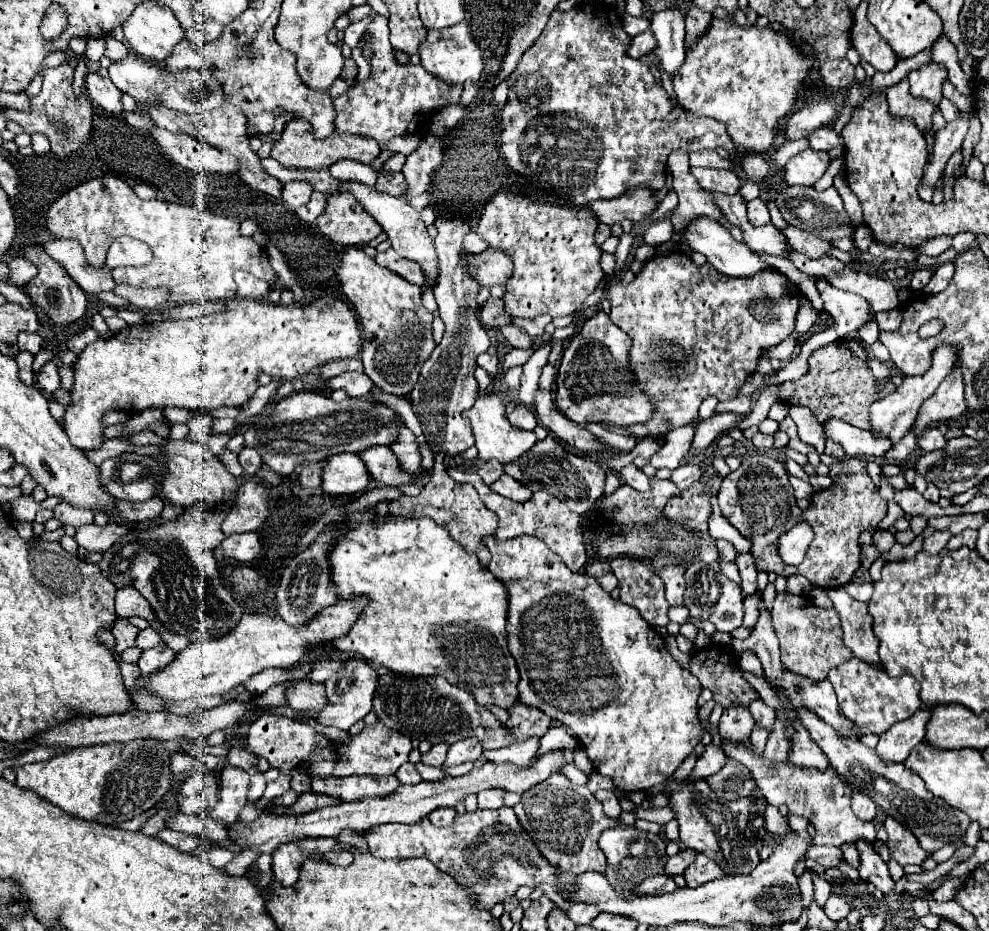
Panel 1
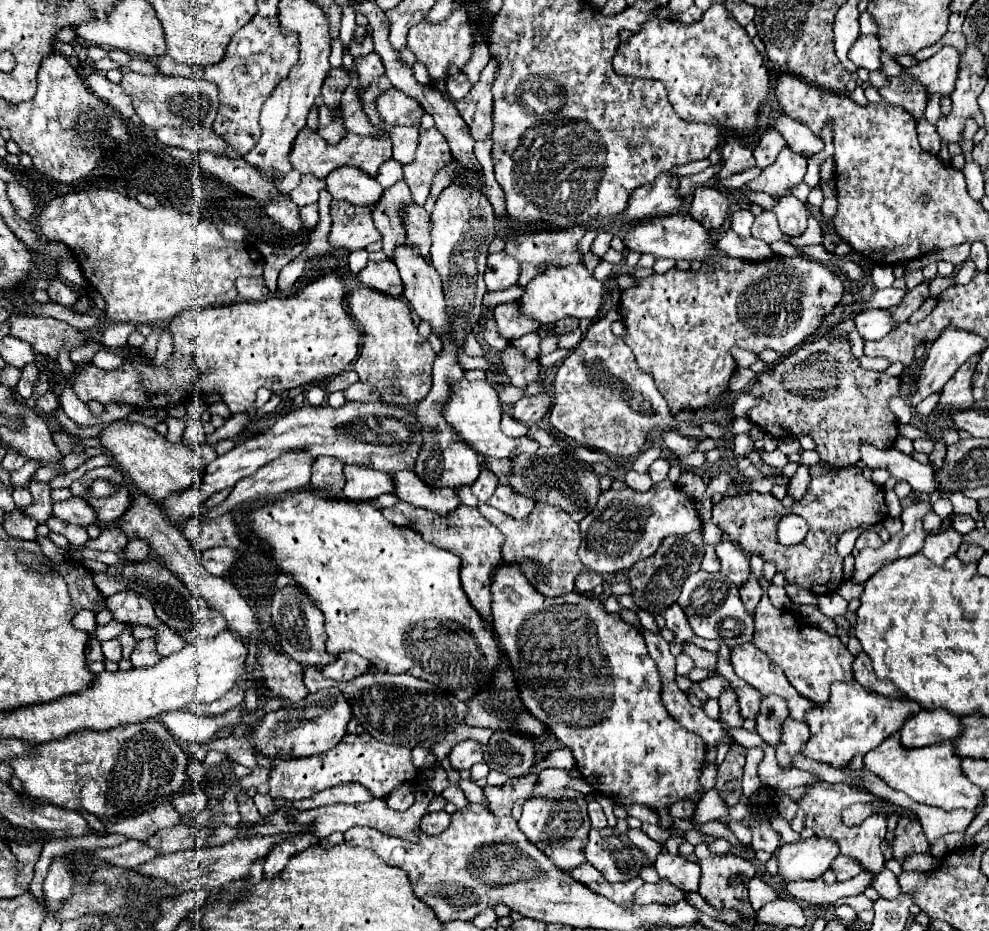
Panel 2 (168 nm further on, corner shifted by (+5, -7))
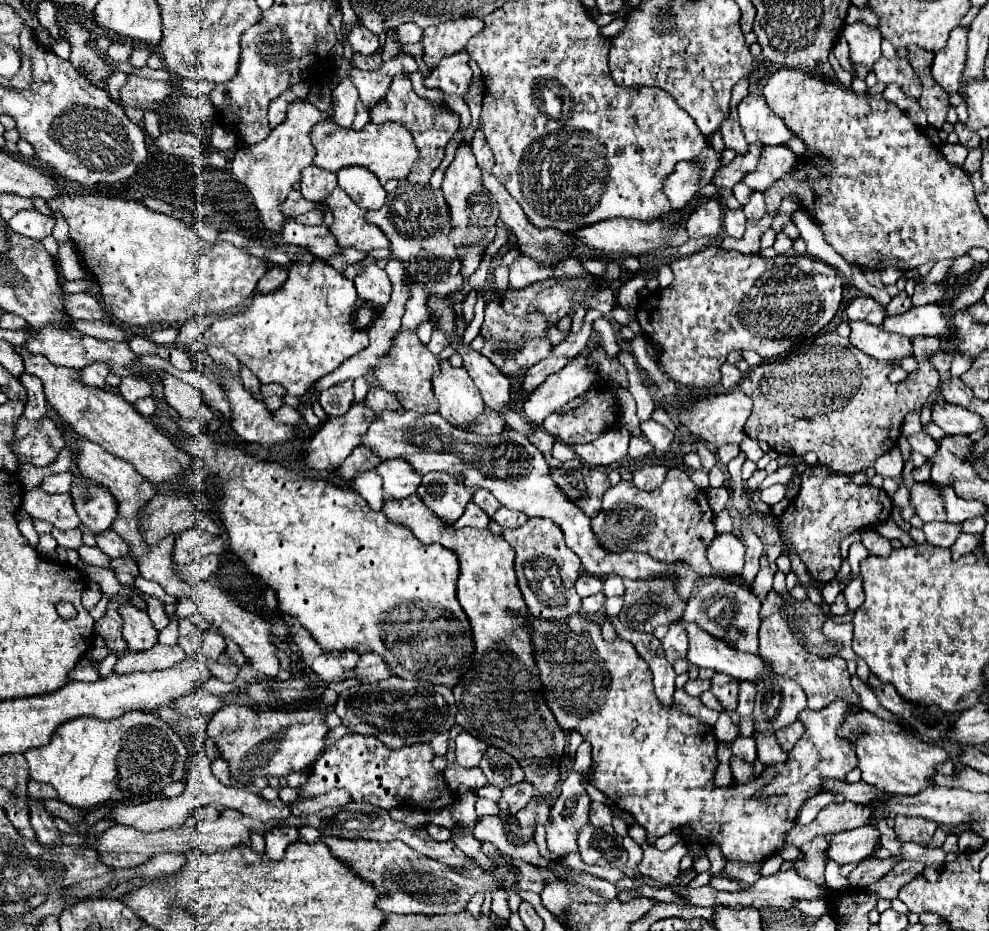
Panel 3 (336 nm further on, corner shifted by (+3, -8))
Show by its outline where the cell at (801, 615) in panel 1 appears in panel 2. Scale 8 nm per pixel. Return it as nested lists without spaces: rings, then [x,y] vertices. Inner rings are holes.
[[[762,596],[760,604],[754,610],[756,634],[754,646],[762,650],[774,664],[778,664],[788,682],[814,704],[826,704],[830,696],[832,682],[850,682],[852,680],[852,662],[854,656],[846,650],[846,646],[836,636],[828,636],[822,630],[806,630],[798,616],[778,610],[772,606],[768,596]]]

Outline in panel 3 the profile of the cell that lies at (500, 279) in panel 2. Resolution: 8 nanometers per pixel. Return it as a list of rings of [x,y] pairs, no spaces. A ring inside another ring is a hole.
[[[520,253],[510,265],[510,287],[512,289],[522,289],[526,285],[544,281],[550,277],[552,277],[552,267],[538,265],[538,261],[534,261],[532,257],[526,257],[524,253]]]

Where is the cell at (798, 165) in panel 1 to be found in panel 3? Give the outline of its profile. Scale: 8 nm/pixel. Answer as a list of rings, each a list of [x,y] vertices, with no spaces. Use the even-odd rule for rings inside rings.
[[[768,147],[762,153],[762,159],[758,163],[758,169],[754,173],[748,173],[744,177],[744,183],[752,191],[766,191],[774,181],[784,177],[786,173],[792,173],[798,165],[798,157],[788,147]]]

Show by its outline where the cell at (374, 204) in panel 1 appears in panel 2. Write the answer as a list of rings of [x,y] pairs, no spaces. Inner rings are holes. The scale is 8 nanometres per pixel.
[[[402,244],[398,250],[396,250],[396,260],[394,264],[398,266],[400,270],[400,276],[402,276],[402,282],[404,282],[404,298],[408,300],[410,308],[424,320],[432,326],[432,332],[442,338],[442,336],[448,336],[452,334],[452,318],[450,314],[446,312],[446,300],[444,300],[444,290],[442,290],[442,282],[440,282],[440,276],[436,272],[436,268],[426,262],[426,260],[420,260],[420,256],[416,256],[416,248],[412,248],[410,244]]]

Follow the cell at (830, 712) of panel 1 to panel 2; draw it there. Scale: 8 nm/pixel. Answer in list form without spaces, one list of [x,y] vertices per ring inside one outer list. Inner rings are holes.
[[[744,644],[740,648],[732,648],[730,664],[732,664],[734,672],[738,674],[738,678],[752,684],[760,694],[778,692],[778,696],[784,696],[788,700],[790,718],[804,720],[806,712],[810,708],[814,708],[814,704],[810,704],[810,700],[804,700],[804,696],[800,696],[792,688],[792,684],[788,684],[782,668],[772,664],[768,660],[768,656],[764,656],[764,652],[760,652],[754,644]]]

